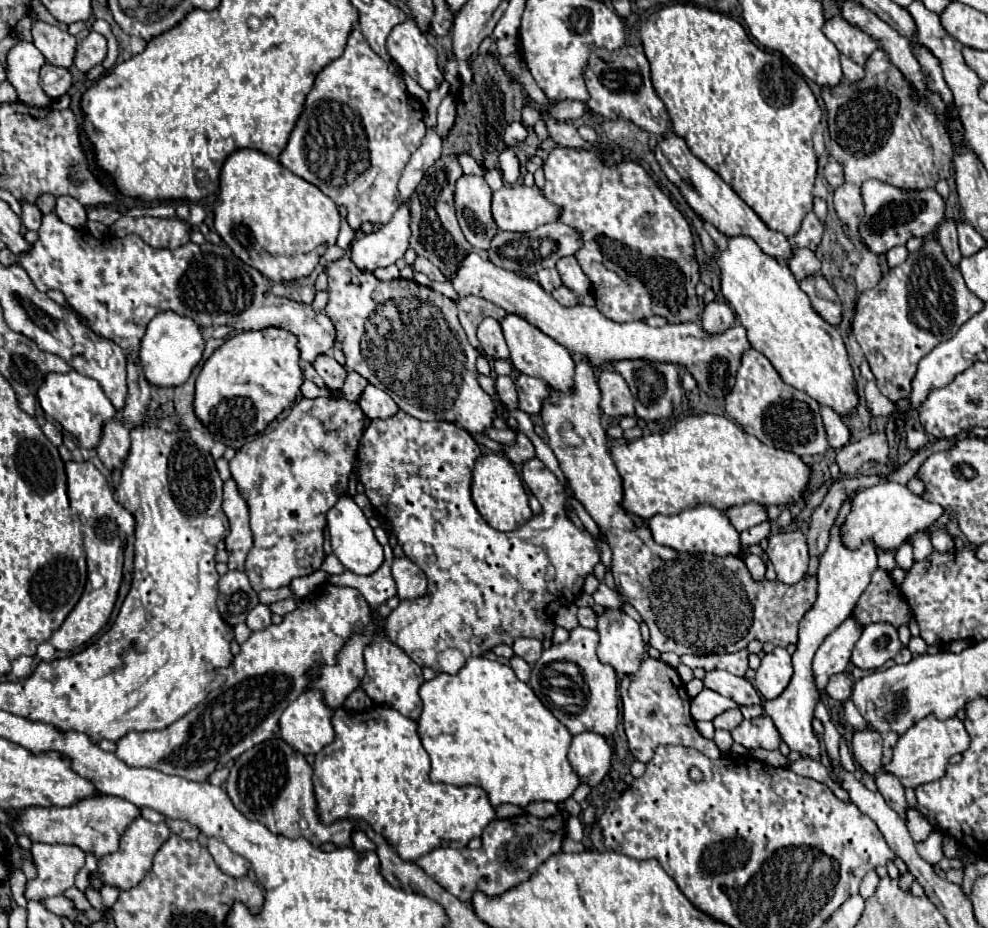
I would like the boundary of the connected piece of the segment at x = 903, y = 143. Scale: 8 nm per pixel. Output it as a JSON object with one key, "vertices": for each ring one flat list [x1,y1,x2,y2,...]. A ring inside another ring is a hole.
{"vertices":[[877,48,865,64,865,78,859,82,843,82,837,88,823,88,823,100,827,106,827,122,831,134,831,156,845,170,845,184,835,190,835,210,841,220,847,222,853,238,859,240,857,226,863,218,863,200,861,200,861,184,869,178,877,178,899,186,903,190,923,190,933,188,937,180,949,178,951,160,953,160,953,144,947,136,945,128,939,126,939,120,927,106,913,98,909,84,899,74,899,70,887,60,885,52]]}

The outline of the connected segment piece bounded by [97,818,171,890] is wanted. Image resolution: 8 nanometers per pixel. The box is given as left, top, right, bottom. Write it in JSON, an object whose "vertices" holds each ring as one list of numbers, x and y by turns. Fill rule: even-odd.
{"vertices":[[135,818,129,824,129,828,125,830,125,834,121,836,119,850,115,854,109,854,107,858,103,858,103,862,99,862,97,876,103,880,103,884,117,886,119,890,129,890,129,888,137,886,143,880,143,876,151,870,155,852,163,846,163,842,167,842,169,836,171,836,171,830,169,830,169,826,165,822,153,824,153,822,145,820,145,818]]}

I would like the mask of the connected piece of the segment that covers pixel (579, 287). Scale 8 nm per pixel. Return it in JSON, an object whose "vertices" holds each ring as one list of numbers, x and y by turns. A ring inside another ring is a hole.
{"vertices":[[565,256,557,262,557,272,563,280,563,284,567,288,571,288,577,296,585,296,587,292,591,292,591,282,587,278,587,274,581,270,579,262,575,256]]}

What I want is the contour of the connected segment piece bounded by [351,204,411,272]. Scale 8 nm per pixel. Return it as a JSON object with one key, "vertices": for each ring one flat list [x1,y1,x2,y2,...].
{"vertices":[[403,204,387,224,381,224,371,234,361,234,351,242,351,260,357,268,369,272,391,266,403,258,409,248,409,236,409,204]]}

